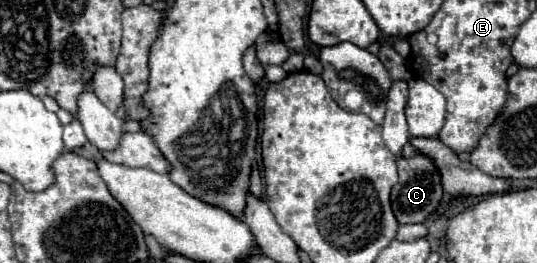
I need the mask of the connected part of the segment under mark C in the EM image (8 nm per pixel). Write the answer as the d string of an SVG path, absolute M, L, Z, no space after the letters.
M415 154L413 158L401 158L397 162L397 168L399 168L399 180L391 190L391 204L397 222L399 224L425 222L443 200L443 188L439 182L439 174L435 174L435 166L431 166L431 162L423 158L423 154Z

